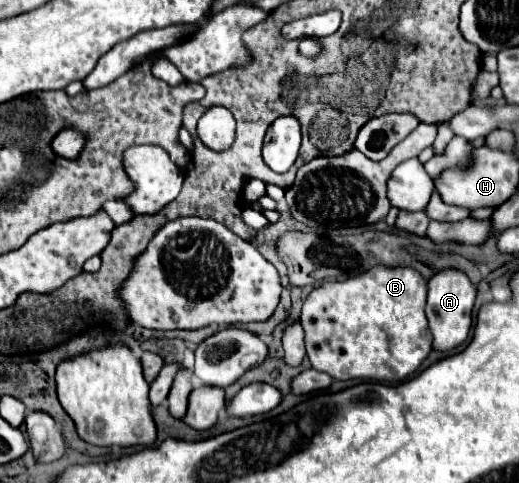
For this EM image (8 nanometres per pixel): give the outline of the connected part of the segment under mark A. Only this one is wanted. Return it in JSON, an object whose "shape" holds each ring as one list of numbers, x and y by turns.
{"shape":[[445,269,427,283,425,313,427,313,427,321,429,321,429,331,433,335,435,351,453,351,469,337,471,309,475,303,475,293,477,293,477,289,469,281,469,277,465,273,459,273,457,269]]}

